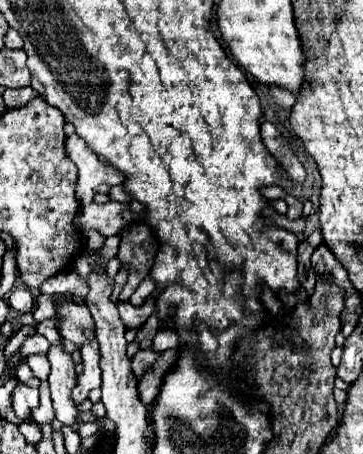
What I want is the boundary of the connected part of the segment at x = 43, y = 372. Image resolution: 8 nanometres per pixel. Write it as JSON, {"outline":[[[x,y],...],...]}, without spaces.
{"outline":[[[31,356],[31,358],[27,360],[27,364],[31,366],[33,374],[35,374],[39,380],[47,381],[50,374],[50,364],[47,362],[45,356]]]}

